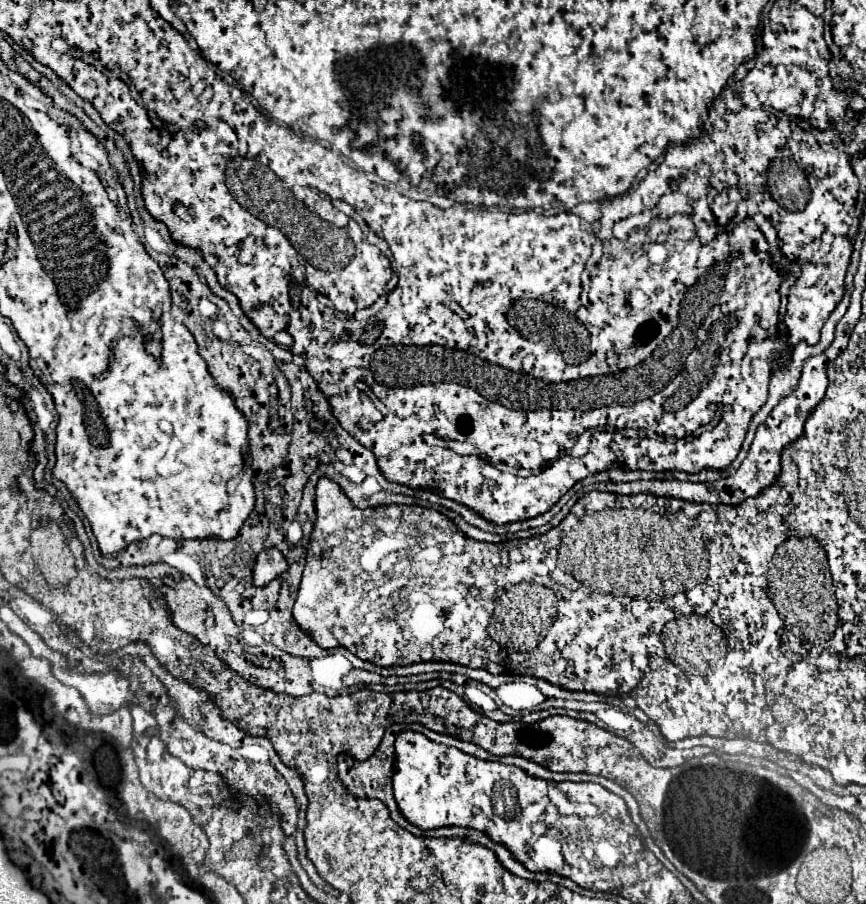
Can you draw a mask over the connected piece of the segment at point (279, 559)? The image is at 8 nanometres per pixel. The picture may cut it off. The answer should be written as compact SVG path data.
M266 548L260 552L254 568L254 584L268 584L268 580L274 580L278 574L288 570L286 558L276 548Z

